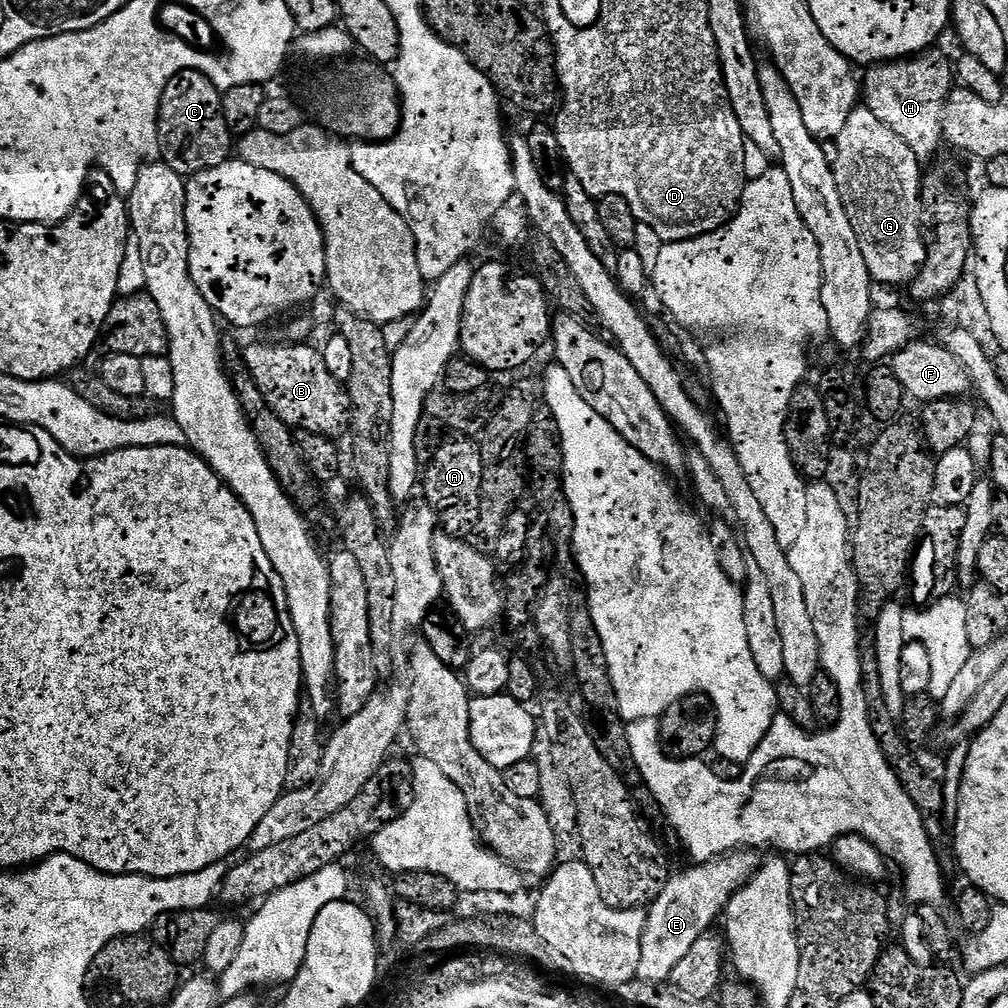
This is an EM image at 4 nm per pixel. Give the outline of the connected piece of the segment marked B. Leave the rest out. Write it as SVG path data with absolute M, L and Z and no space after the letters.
M292 342L289 348L274 348L270 344L252 344L242 352L244 365L250 370L262 398L286 422L288 427L301 432L313 432L319 436L335 437L349 427L352 407L348 401L348 389L326 370L323 351L311 348L308 342Z

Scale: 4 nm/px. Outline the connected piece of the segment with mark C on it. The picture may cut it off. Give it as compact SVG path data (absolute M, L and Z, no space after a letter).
M189 68L170 78L162 94L156 135L158 156L182 177L191 178L202 170L224 164L233 155L234 137L226 126L226 118L222 118L221 95L209 76Z

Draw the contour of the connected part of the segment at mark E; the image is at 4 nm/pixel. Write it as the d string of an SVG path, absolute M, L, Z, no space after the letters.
M737 850L717 859L697 863L696 868L669 875L664 889L656 895L647 909L648 922L642 934L642 958L638 962L637 977L647 984L663 985L671 981L674 966L686 958L690 946L702 938L721 919L732 896L752 879L762 863L756 850Z

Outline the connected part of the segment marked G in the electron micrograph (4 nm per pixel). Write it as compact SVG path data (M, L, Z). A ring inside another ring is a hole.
M858 106L846 118L846 126L842 126L840 135L834 141L836 156L832 160L832 173L838 182L838 194L842 194L842 206L846 206L846 218L850 218L850 226L854 226L854 234L858 234L858 246L862 250L862 258L866 258L866 266L870 270L873 281L880 284L911 285L920 275L920 267L926 262L926 246L922 229L926 224L926 209L922 195L922 162L874 114L866 107Z

